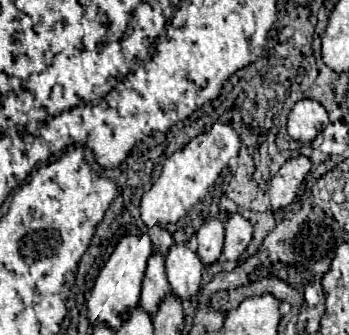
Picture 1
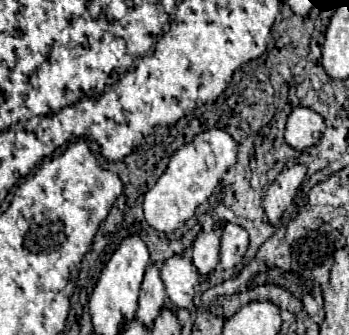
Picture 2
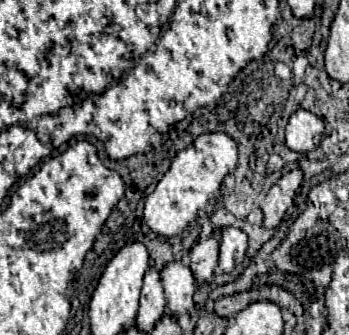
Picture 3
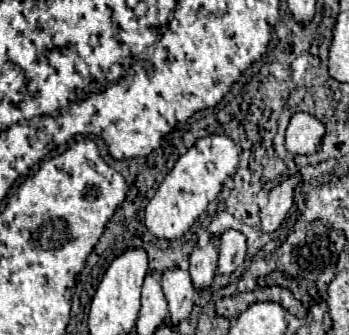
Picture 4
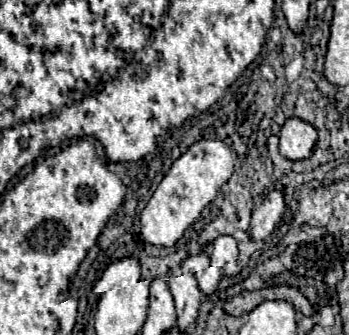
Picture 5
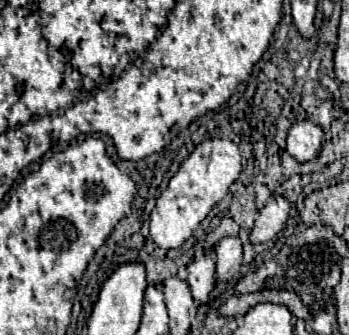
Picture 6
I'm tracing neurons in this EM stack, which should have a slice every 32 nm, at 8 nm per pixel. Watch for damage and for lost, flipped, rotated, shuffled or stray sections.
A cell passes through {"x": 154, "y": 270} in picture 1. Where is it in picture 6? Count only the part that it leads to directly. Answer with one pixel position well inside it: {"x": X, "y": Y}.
{"x": 154, "y": 327}

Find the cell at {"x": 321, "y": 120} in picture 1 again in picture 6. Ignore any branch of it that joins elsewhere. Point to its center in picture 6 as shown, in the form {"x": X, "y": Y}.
{"x": 304, "y": 141}

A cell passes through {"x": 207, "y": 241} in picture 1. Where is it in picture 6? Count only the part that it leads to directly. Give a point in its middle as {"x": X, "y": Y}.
{"x": 202, "y": 276}

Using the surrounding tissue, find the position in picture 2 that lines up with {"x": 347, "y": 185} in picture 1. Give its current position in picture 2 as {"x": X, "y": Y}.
{"x": 344, "y": 190}

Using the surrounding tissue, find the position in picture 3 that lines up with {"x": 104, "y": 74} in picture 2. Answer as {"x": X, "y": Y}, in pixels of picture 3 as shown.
{"x": 104, "y": 74}

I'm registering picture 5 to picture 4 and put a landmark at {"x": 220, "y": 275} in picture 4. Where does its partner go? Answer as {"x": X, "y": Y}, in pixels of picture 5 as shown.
{"x": 227, "y": 273}

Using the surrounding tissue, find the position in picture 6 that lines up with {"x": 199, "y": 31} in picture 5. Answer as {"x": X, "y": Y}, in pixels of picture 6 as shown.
{"x": 206, "y": 29}

